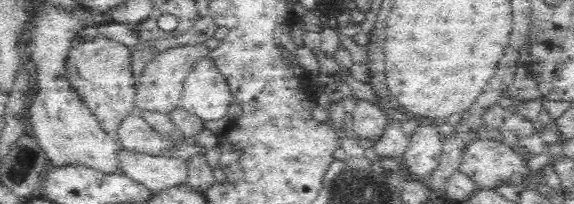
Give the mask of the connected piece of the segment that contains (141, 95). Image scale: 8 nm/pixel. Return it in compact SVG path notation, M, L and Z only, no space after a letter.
M178 45L178 47L170 47L157 52L138 77L135 99L137 109L151 109L152 111L169 113L174 107L180 106L181 87L186 76L200 60L208 58L211 59L211 55L210 49L206 45Z

